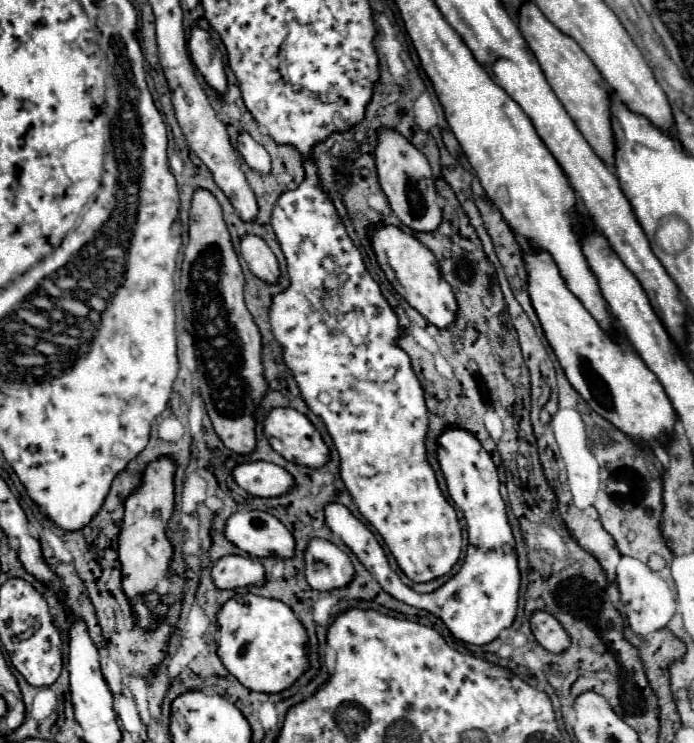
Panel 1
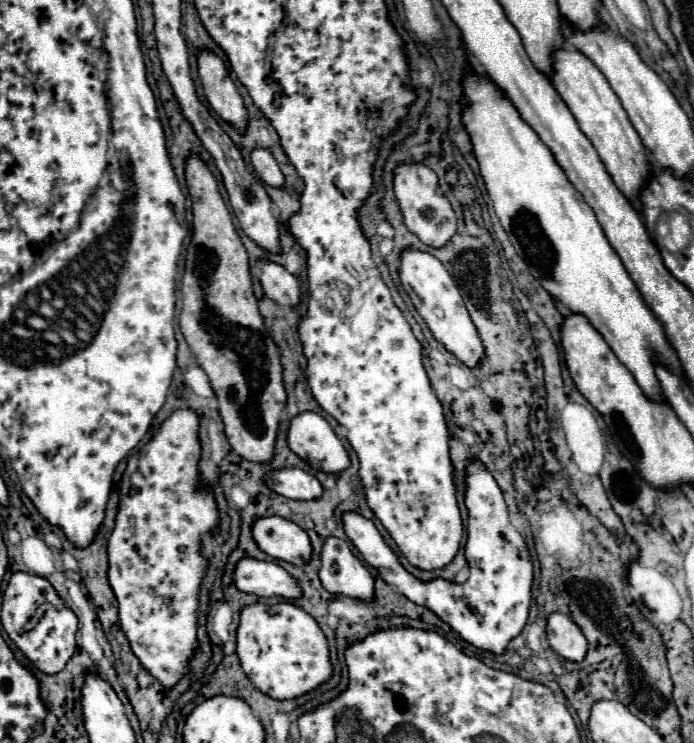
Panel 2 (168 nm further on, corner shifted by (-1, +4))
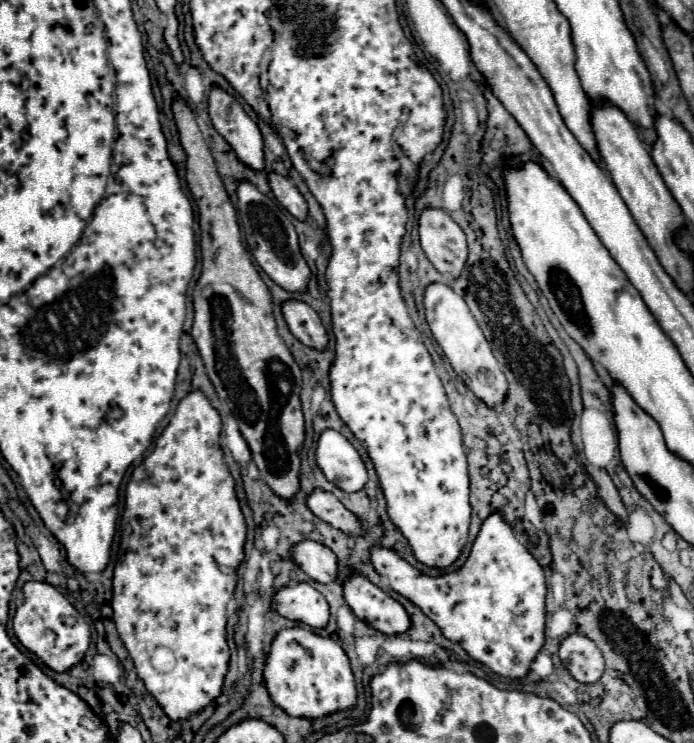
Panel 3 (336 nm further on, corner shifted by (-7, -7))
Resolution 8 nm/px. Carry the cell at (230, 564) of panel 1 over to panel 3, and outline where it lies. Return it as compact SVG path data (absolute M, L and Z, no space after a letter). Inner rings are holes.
M304 582L280 588L272 596L272 610L312 628L324 628L328 624L328 604L324 596Z

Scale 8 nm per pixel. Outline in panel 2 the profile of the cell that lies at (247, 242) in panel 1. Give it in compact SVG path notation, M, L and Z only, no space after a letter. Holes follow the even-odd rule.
M260 261L260 283L266 297L284 307L294 307L300 303L300 283L282 265L272 261Z

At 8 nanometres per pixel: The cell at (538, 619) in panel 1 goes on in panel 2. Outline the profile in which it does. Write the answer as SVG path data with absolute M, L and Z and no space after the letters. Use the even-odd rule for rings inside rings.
M552 613L548 617L548 643L550 647L568 661L582 661L588 653L588 641L580 627L562 613Z

